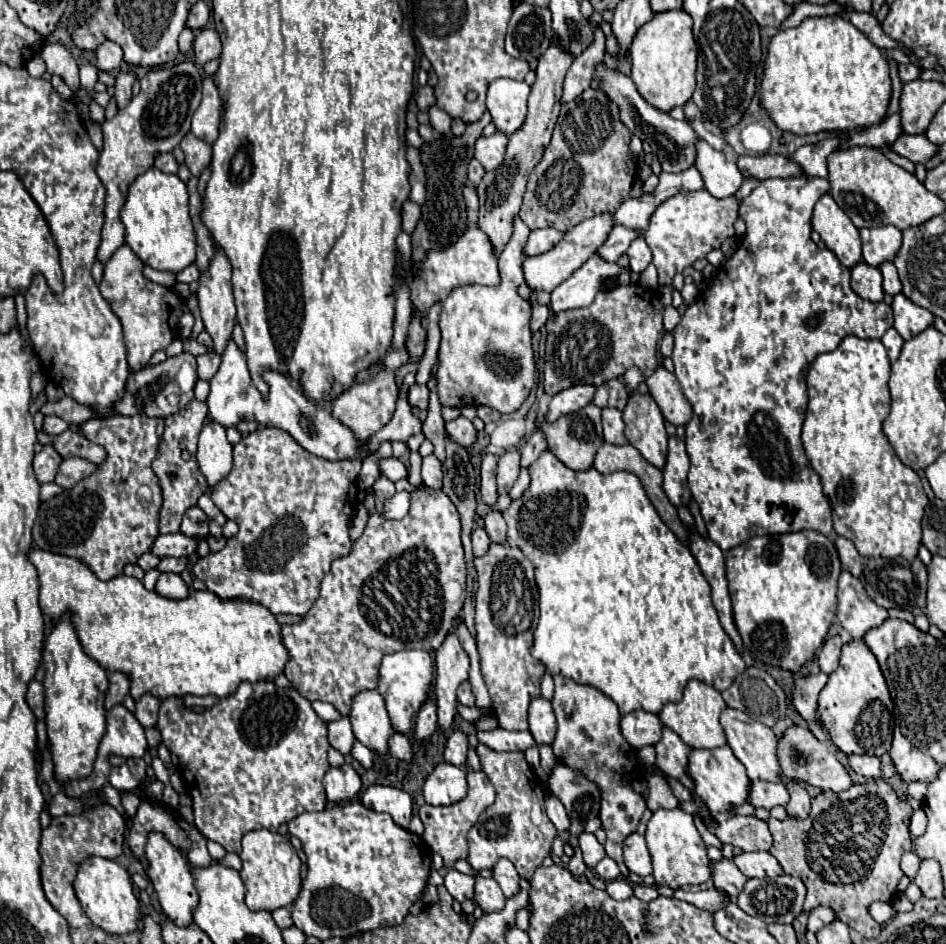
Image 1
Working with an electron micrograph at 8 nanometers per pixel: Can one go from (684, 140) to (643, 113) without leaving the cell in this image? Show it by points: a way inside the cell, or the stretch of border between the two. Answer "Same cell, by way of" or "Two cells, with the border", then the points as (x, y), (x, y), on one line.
Same cell, by way of (664, 125)

